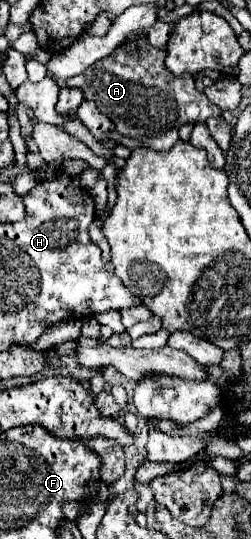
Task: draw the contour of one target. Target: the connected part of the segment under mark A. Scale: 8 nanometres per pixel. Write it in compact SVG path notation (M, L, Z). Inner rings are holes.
M141 36L117 46L109 56L89 66L83 74L67 78L65 84L69 88L81 88L85 100L95 102L97 108L115 122L117 132L129 138L157 136L167 130L177 130L185 122L195 124L197 120L221 116L221 110L195 88L191 76L177 78L165 68L165 56L165 50L151 46L147 38Z

